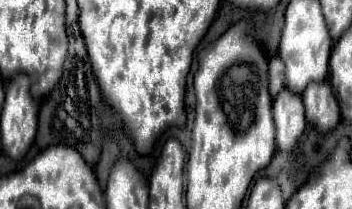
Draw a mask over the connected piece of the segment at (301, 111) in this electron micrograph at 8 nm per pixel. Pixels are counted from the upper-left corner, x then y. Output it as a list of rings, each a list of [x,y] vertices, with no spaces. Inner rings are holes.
[[[285,88],[279,92],[277,100],[273,102],[273,122],[275,122],[275,144],[279,152],[291,152],[299,138],[305,132],[305,108],[301,102],[301,96],[293,96],[293,92],[285,92]]]

